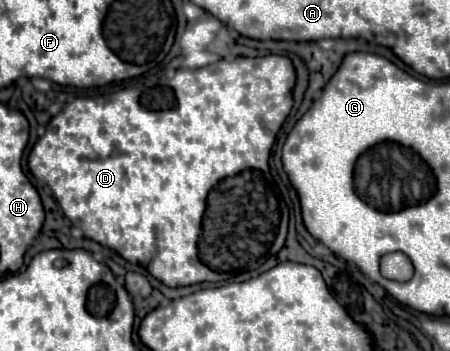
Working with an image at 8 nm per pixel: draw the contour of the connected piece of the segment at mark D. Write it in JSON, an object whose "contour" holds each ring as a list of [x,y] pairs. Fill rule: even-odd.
{"contour":[[[285,55],[281,57],[241,57],[235,61],[217,61],[213,65],[207,65],[203,69],[179,69],[171,79],[159,79],[159,81],[149,81],[147,77],[141,81],[133,81],[131,87],[125,87],[115,93],[99,95],[99,97],[85,97],[85,99],[75,99],[69,103],[57,117],[51,119],[47,133],[35,143],[31,155],[29,155],[29,169],[31,173],[45,181],[57,203],[61,205],[65,217],[71,219],[71,223],[79,229],[83,229],[85,237],[117,251],[123,259],[127,261],[139,261],[145,265],[145,269],[157,277],[161,283],[167,287],[181,287],[181,285],[193,285],[193,283],[203,283],[203,281],[227,281],[243,271],[253,271],[259,269],[271,255],[279,253],[283,249],[283,241],[279,241],[279,229],[289,227],[289,215],[291,215],[291,205],[287,205],[293,197],[297,197],[295,191],[287,191],[287,199],[279,199],[273,195],[271,189],[271,171],[269,171],[269,155],[271,147],[275,143],[275,137],[287,119],[291,107],[293,107],[293,87],[295,87],[295,67],[293,61]],[[219,187],[221,199],[219,201],[233,201],[235,203],[235,219],[229,219],[227,213],[225,217],[221,215],[221,235],[213,237],[217,245],[209,245],[209,251],[205,253],[199,245],[201,233],[203,233],[203,213],[205,213],[205,203],[207,195],[213,193],[213,189]]]}

